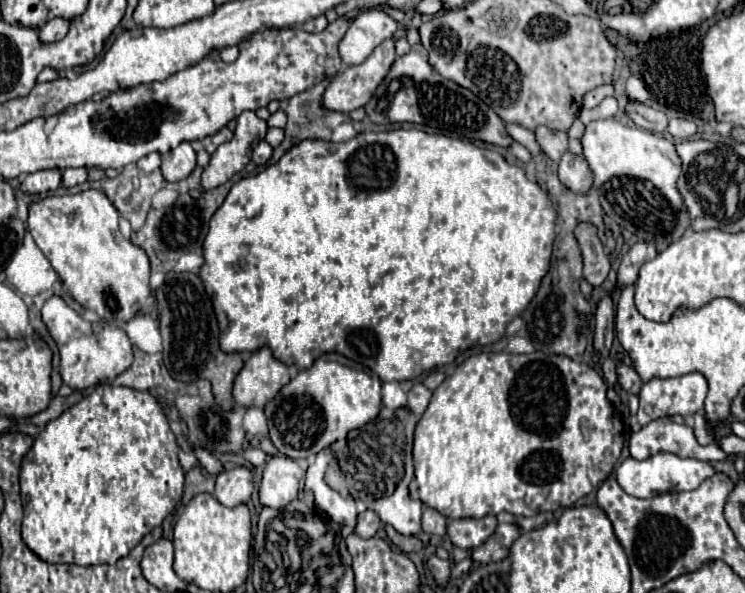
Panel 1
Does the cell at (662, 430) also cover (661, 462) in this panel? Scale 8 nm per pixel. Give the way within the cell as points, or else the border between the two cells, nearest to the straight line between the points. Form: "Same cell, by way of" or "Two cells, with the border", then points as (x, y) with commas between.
Two cells, with the border (627, 455), (632, 456), (634, 459), (644, 460), (652, 455), (656, 455), (656, 453), (666, 452), (678, 455), (678, 457), (691, 457), (701, 461)

